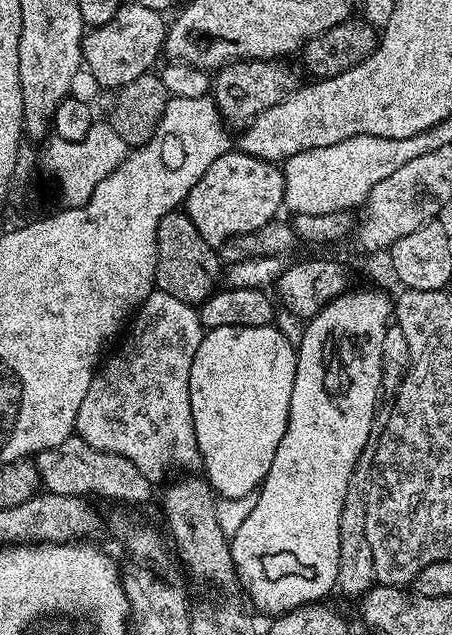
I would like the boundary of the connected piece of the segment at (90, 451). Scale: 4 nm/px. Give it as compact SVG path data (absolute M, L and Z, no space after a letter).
M76 434L68 436L59 446L38 452L35 457L37 479L47 492L82 498L102 496L105 500L122 500L125 504L145 504L153 496L154 481L140 472L135 462L127 462L119 454L95 450Z

